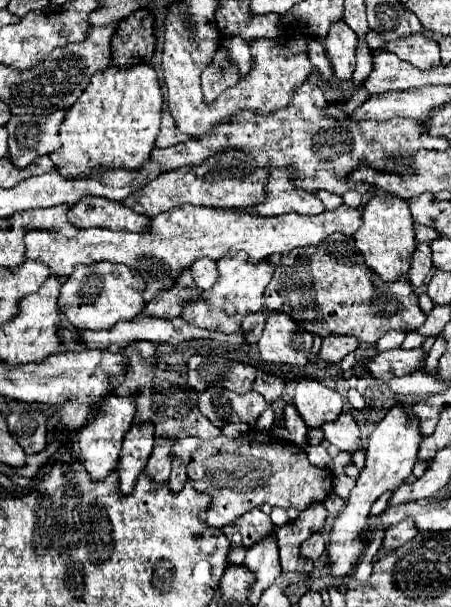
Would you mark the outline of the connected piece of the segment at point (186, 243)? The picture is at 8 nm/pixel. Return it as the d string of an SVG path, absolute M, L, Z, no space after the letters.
M341 204L337 210L325 210L323 214L317 216L301 216L301 214L283 214L283 216L271 216L271 218L259 218L257 214L251 214L251 210L243 208L243 210L231 210L231 208L205 208L205 206L175 206L175 210L167 210L155 218L151 218L151 230L153 232L115 232L115 230L107 230L107 228L89 228L89 230L79 230L79 234L71 240L63 238L61 234L55 234L53 230L33 230L27 232L25 236L25 246L27 246L27 258L31 260L41 260L45 262L49 268L53 268L53 274L59 274L61 278L67 278L73 270L73 266L77 264L95 264L95 262L115 262L115 264L125 264L129 268L135 268L147 288L145 288L145 302L151 302L151 298L155 298L157 292L171 288L179 274L183 270L189 270L191 264L197 258L209 258L213 262L225 258L225 256L235 256L237 252L247 252L251 262L259 262L269 258L275 252L285 252L285 250L293 250L297 246L319 246L327 236L341 232L345 236L353 236L355 230L361 224L361 212L353 210L345 204Z

